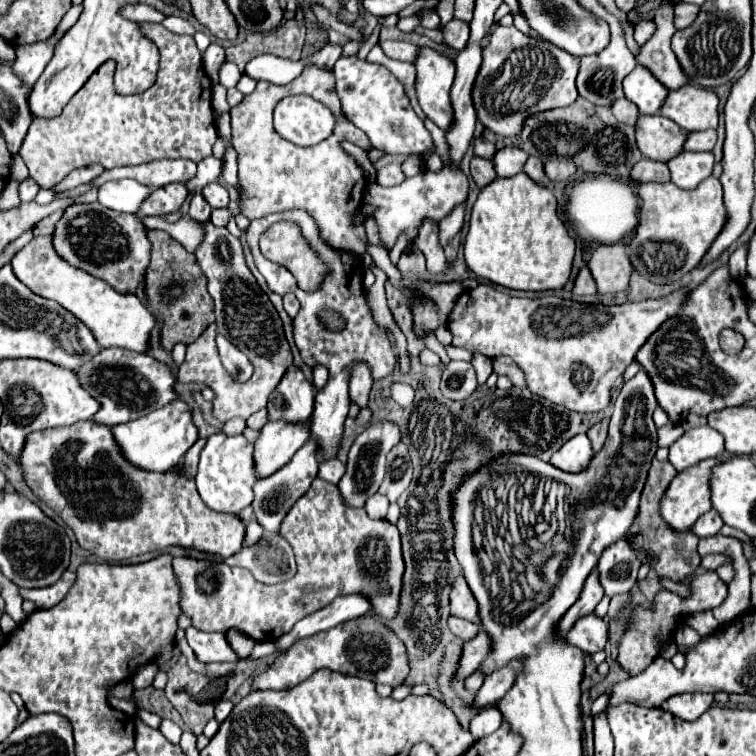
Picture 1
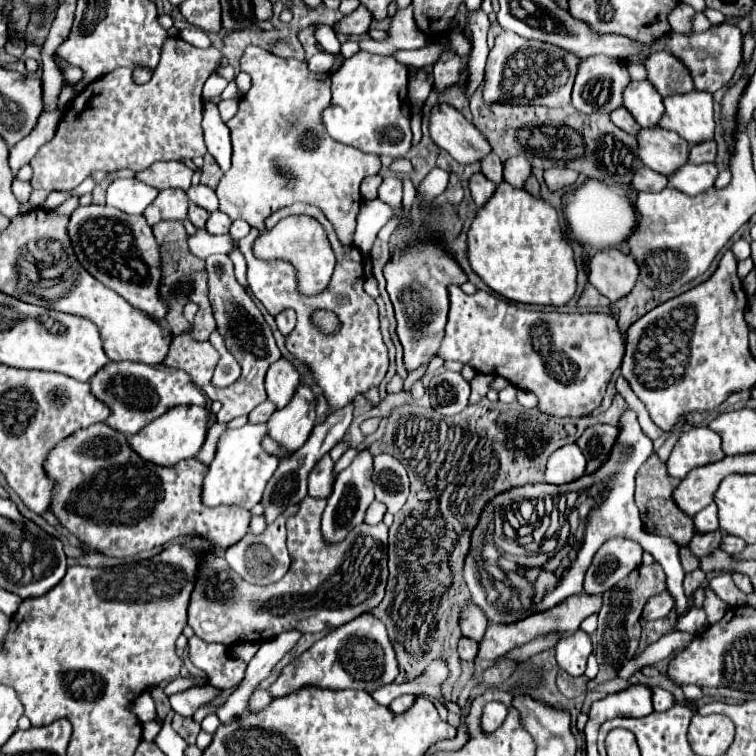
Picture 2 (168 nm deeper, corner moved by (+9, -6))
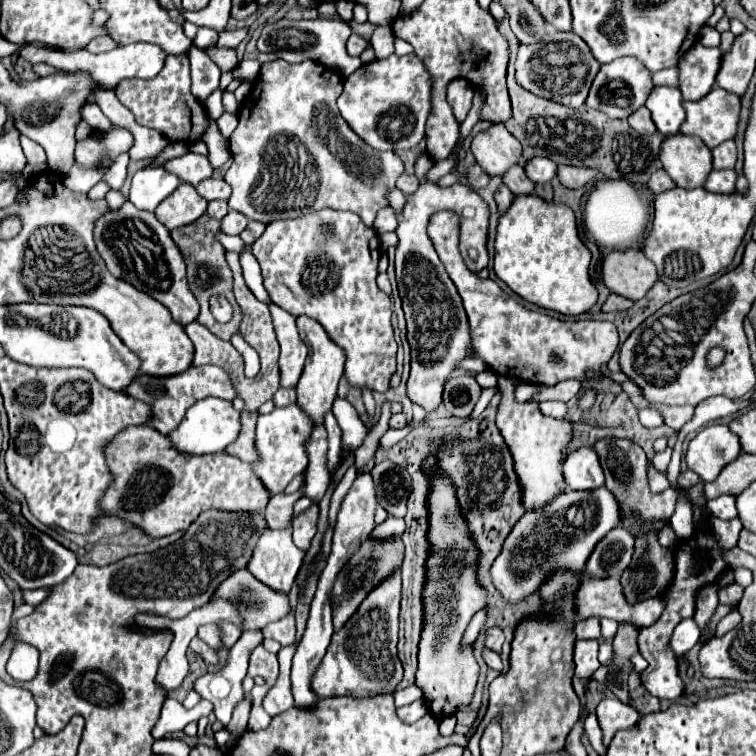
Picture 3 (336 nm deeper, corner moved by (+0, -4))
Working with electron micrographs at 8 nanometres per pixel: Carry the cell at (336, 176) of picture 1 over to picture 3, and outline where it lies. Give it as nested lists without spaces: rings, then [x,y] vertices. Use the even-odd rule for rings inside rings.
[[[282,59],[262,65],[252,93],[244,99],[238,111],[240,123],[230,137],[230,153],[234,163],[224,175],[226,183],[232,187],[232,195],[228,199],[230,209],[246,215],[248,219],[268,225],[278,219],[294,219],[322,207],[332,207],[340,211],[352,211],[360,215],[362,223],[372,227],[376,213],[388,205],[384,195],[388,193],[388,189],[394,187],[396,179],[404,171],[404,165],[394,151],[374,151],[346,125],[336,107],[336,99],[342,93],[342,83],[344,77],[338,71],[332,71],[330,67],[324,67],[310,59],[296,65]],[[364,165],[372,167],[374,173],[364,173]],[[284,167],[290,167],[292,171],[292,189],[256,189],[260,187],[264,171],[266,175],[270,175],[270,179],[284,181]],[[306,173],[310,175],[308,183],[304,183]]]

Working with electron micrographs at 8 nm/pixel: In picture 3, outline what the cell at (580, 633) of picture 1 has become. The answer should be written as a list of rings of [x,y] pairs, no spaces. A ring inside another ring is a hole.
[[[576,641],[574,645],[574,675],[580,679],[590,679],[592,673],[600,667],[598,661],[598,641]]]

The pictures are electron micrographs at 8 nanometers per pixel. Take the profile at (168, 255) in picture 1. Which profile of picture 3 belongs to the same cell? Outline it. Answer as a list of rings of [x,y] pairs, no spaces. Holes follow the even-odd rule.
[[[202,215],[200,219],[196,219],[190,225],[184,225],[180,229],[172,229],[170,235],[172,235],[174,243],[178,245],[182,257],[184,257],[184,263],[186,263],[186,269],[188,269],[190,291],[196,295],[196,299],[200,303],[200,315],[198,315],[196,321],[202,323],[204,327],[208,327],[216,337],[230,339],[238,331],[238,323],[242,319],[242,313],[240,313],[240,307],[236,305],[234,295],[232,295],[232,273],[230,273],[230,269],[226,265],[226,259],[224,259],[224,247],[214,239],[218,229],[220,229],[220,223],[216,219],[210,219],[208,215]],[[196,277],[198,277],[198,289],[196,289]],[[212,295],[222,295],[222,297],[226,297],[230,301],[230,305],[234,309],[234,315],[232,315],[232,319],[228,323],[218,323],[216,319],[212,319],[210,309],[208,309],[208,299]]]

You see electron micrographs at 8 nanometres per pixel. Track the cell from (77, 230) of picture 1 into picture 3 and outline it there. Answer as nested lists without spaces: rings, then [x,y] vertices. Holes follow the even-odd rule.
[[[126,201],[120,209],[110,209],[100,219],[96,219],[94,243],[112,275],[164,303],[176,323],[188,325],[198,317],[198,303],[188,289],[182,255],[172,241],[170,231],[156,219],[154,213],[140,211],[130,201]]]

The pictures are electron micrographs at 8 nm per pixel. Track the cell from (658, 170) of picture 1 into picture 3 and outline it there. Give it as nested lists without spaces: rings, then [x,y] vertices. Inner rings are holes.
[[[664,169],[656,171],[656,175],[652,175],[652,179],[648,181],[648,187],[654,191],[654,193],[662,193],[662,191],[668,191],[674,187],[674,181],[668,177],[668,173]]]

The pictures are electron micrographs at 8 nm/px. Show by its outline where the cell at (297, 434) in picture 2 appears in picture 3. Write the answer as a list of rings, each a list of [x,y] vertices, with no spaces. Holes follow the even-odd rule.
[[[300,315],[300,317],[296,317],[296,325],[300,331],[300,337],[304,339],[304,343],[310,349],[310,361],[306,361],[304,373],[296,385],[296,393],[298,393],[296,403],[312,419],[312,427],[318,427],[318,425],[322,425],[324,415],[332,409],[332,403],[336,399],[336,387],[344,373],[344,351],[328,339],[326,331],[322,329],[322,325],[318,321],[314,321],[306,315]]]

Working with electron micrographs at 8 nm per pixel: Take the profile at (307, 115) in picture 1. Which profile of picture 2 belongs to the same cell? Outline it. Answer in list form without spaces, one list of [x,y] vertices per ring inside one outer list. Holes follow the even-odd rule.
[[[359,51],[331,75],[333,99],[323,113],[327,133],[345,145],[357,147],[363,153],[387,155],[393,159],[405,157],[411,149],[411,105],[407,97],[407,67],[395,57],[373,55]]]

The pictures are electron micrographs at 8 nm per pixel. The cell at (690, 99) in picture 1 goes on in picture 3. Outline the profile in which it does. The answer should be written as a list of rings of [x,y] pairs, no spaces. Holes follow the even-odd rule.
[[[714,87],[704,99],[684,101],[686,121],[680,127],[684,135],[700,137],[710,149],[736,135],[740,97]]]

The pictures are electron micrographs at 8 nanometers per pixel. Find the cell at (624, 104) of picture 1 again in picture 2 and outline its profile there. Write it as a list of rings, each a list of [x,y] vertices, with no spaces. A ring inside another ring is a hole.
[[[619,107],[609,117],[611,117],[611,121],[615,121],[615,125],[619,125],[619,129],[623,129],[623,131],[627,131],[631,135],[637,135],[641,131],[641,125],[633,119],[633,115],[625,107]]]

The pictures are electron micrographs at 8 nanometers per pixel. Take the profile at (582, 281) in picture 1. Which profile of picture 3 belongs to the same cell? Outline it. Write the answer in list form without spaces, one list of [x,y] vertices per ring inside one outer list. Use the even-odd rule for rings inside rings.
[[[610,293],[606,303],[602,305],[602,311],[622,311],[622,309],[628,309],[632,307],[632,301],[628,301],[626,297],[620,297],[616,293]]]

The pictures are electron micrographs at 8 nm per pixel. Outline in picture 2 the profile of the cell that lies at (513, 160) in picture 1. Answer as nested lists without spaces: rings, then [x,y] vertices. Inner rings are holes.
[[[517,155],[517,157],[511,157],[505,161],[505,181],[513,187],[523,187],[527,177],[531,175],[531,163],[523,157],[523,155]]]

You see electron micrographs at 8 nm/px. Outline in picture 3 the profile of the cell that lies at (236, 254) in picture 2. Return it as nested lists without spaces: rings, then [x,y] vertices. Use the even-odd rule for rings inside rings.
[[[268,303],[268,309],[272,313],[274,329],[280,341],[280,361],[278,361],[280,363],[280,387],[290,389],[290,387],[296,387],[302,375],[308,347],[298,335],[294,315],[290,315],[288,311],[282,311],[276,303]]]

